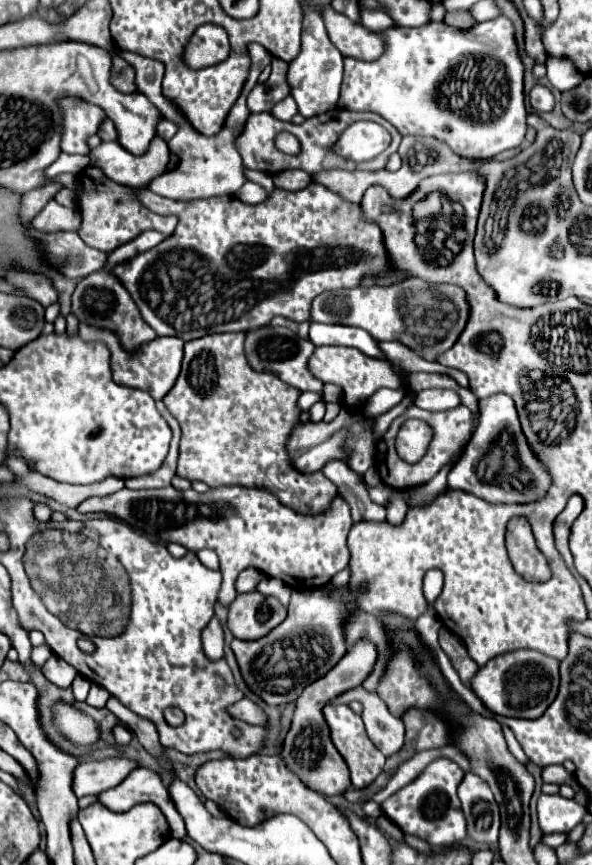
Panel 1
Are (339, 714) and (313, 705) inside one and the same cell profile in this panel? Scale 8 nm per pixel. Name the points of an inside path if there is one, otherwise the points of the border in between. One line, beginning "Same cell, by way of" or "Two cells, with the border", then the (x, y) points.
Two cells, with the border (330, 703), (324, 707), (324, 719), (328, 724), (336, 749), (348, 764), (352, 782), (351, 788)

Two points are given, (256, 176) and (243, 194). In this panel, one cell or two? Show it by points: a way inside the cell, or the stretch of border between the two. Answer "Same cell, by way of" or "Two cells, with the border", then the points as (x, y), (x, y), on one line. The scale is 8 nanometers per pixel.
Two cells, with the border (249, 180), (253, 181), (254, 183), (257, 183), (258, 185), (261, 185), (266, 190), (268, 198)

